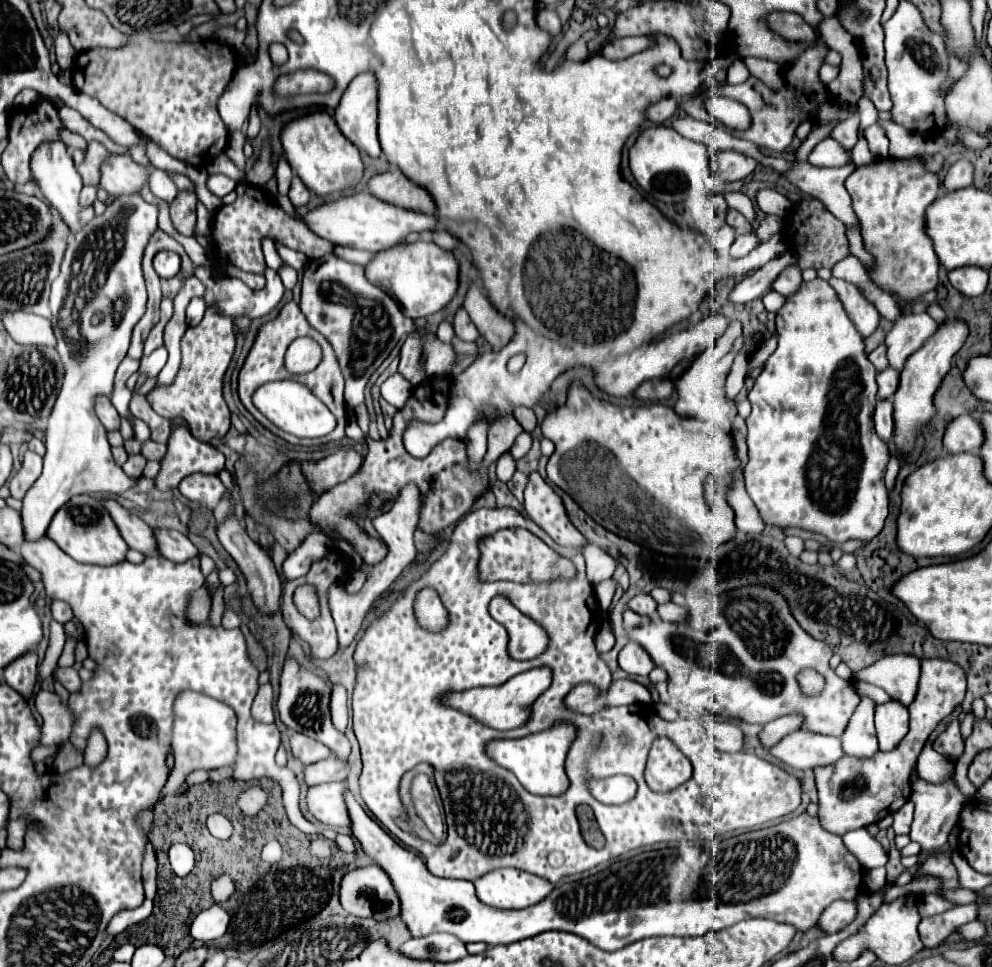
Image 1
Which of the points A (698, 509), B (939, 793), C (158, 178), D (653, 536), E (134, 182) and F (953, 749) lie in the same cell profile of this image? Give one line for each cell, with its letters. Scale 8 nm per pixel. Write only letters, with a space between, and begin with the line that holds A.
A D
B
C
E
F

